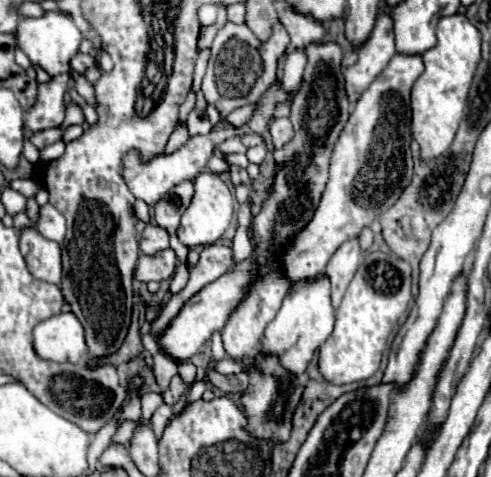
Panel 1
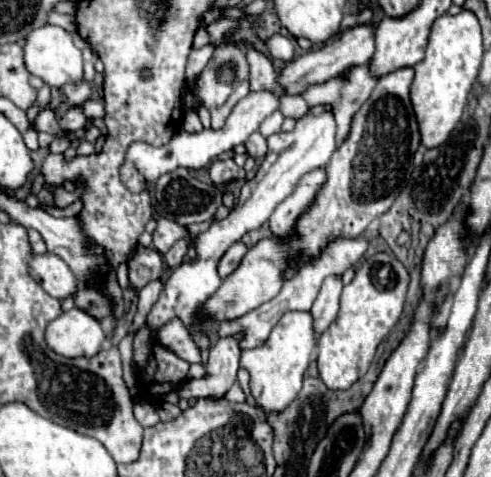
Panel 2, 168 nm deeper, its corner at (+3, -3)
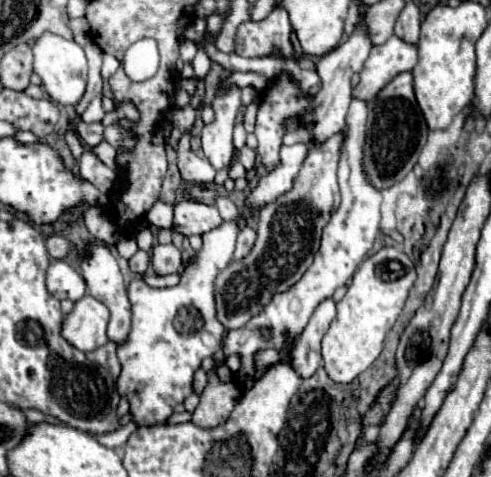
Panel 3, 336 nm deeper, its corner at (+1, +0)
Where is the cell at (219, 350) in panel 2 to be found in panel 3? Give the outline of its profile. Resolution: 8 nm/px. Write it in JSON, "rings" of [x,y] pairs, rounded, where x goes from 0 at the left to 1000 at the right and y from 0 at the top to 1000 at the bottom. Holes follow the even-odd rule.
{"rings":[[[442,771],[430,776],[422,792],[426,801],[409,826],[409,843],[393,864],[393,889],[405,889],[409,897],[454,889],[454,881],[462,881],[470,855],[479,851],[483,834],[491,830],[491,822],[479,809],[446,797]]]}

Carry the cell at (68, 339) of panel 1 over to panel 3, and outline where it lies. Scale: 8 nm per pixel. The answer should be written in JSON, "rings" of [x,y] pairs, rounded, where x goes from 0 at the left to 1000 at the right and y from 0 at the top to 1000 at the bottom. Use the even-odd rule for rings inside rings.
{"rings":[[[173,616],[153,633],[153,646],[132,658],[124,704],[165,738],[189,738],[218,721],[218,671],[222,650],[214,637]]]}

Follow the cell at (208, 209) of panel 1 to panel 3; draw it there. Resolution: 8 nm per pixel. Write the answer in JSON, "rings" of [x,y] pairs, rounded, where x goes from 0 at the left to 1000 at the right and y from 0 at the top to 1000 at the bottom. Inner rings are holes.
{"rings":[[[320,512],[312,520],[308,558],[328,579],[336,579],[336,574],[365,574],[373,566],[369,524],[356,512],[332,512],[332,516]]]}

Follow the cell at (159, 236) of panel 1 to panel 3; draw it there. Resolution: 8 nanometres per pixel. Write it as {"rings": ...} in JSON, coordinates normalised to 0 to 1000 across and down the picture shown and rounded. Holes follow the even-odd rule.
{"rings":[[[365,423],[365,428],[356,428],[352,444],[356,444],[352,478],[324,482],[324,491],[320,491],[324,512],[340,512],[340,503],[348,503],[352,491],[369,491],[369,495],[418,491],[454,465],[454,457],[446,453],[446,440],[438,432],[422,432],[422,428]]]}

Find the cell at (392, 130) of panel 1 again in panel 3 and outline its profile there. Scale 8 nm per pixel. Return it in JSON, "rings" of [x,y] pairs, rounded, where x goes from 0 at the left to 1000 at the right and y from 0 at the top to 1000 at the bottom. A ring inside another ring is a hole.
{"rings":[[[837,151],[809,155],[764,205],[747,214],[747,226],[752,247],[739,306],[739,361],[768,398],[784,398],[813,386],[841,356],[874,281],[874,268],[841,197]]]}

